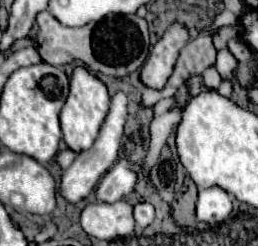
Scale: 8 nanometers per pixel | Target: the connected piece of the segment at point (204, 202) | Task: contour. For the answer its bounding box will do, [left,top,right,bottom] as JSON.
[196,187,232,223]

